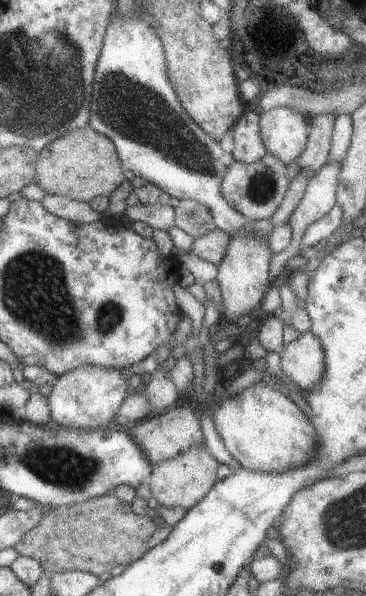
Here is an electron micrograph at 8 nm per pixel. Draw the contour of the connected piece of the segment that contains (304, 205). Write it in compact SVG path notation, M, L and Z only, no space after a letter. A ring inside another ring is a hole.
M327 162L323 168L317 173L314 174L308 185L306 186L304 197L301 199L301 202L297 205L297 208L293 211L291 215L289 226L292 230L292 239L290 245L281 252L277 254L273 253L270 265L268 268L270 276L270 284L281 274L281 272L287 272L287 260L289 258L296 256L299 253L299 248L303 246L303 238L306 230L314 223L319 221L321 218L325 217L326 214L336 205L336 190L337 190L337 181L339 169L341 162Z

